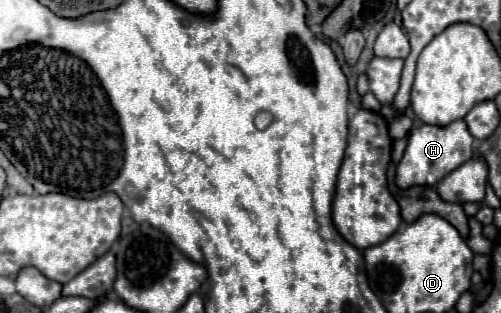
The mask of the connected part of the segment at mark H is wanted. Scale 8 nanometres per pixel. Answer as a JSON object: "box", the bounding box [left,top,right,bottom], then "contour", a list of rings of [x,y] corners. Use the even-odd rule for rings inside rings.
{"box":[396,119,472,189],"contour":[[[462,119],[446,125],[446,127],[434,127],[434,125],[420,125],[412,129],[408,137],[408,147],[404,151],[404,157],[396,169],[396,185],[406,189],[412,185],[436,185],[442,177],[446,177],[450,171],[472,159],[472,135],[468,133],[468,127]]]}

